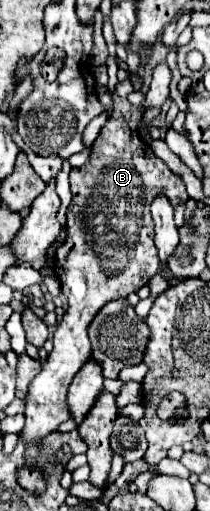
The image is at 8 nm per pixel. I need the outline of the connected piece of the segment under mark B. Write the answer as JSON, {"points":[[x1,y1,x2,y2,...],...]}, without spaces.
{"points":[[127,78,125,82,117,82,113,90,113,114,109,116,107,124,101,128,89,162,83,168,73,168,69,174,73,200,67,208,67,240,63,246,57,248,55,254,55,274,61,282,63,294,69,298,69,308,65,316,59,320,57,330,53,334,53,350,43,362,41,372,33,378,29,384,29,392,25,398,25,428,19,434,25,444,25,458,37,458,43,452,43,438,59,428,59,424,71,420,71,410,67,404,67,390,73,380,73,376,81,370,81,366,91,358,91,340,87,334,87,328,91,320,97,316,97,312,111,300,121,300,129,292,137,292,141,286,145,286,151,276,159,270,159,258,155,252,153,242,153,220,149,214,151,200,163,192,167,198,171,198,173,204,187,202,187,190,185,184,165,166,163,160,159,160,153,150,147,146,145,140,139,136,139,120,141,112,127,100,127,96,133,92,133,84]]}

